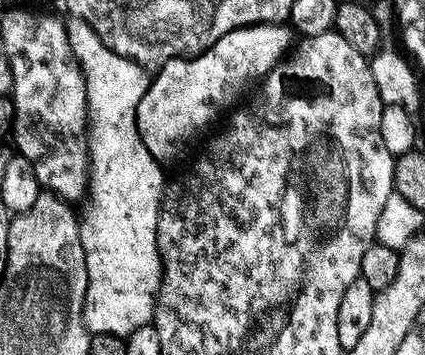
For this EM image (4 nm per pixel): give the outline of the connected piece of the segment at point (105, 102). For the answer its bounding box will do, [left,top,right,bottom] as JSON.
[66,16,166,339]

